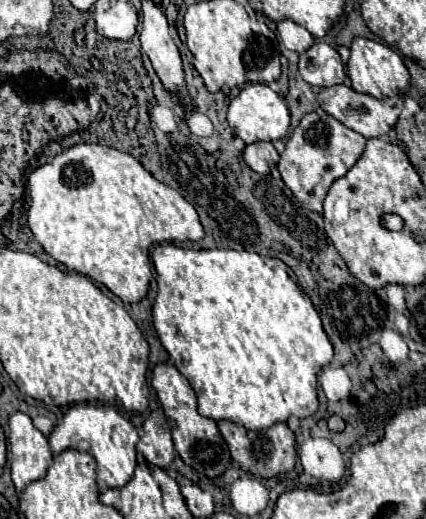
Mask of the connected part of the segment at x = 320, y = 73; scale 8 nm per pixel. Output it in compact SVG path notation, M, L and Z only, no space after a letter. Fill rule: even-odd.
M315 42L299 56L299 72L311 86L335 86L345 82L345 66L335 48L325 42Z

